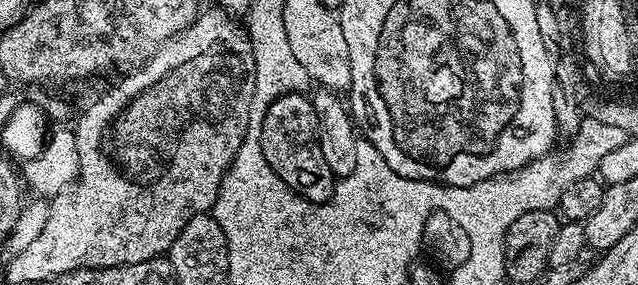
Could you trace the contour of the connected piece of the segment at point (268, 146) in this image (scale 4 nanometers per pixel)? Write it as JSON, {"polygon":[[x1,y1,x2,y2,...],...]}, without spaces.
{"polygon":[[285,91,281,97,274,99,264,116,260,146,262,155,266,155,266,163,274,167,278,179,282,179,286,187,319,205,331,199,338,178,330,171,326,155,322,155,320,118,314,111,311,96,303,97,300,93]]}

